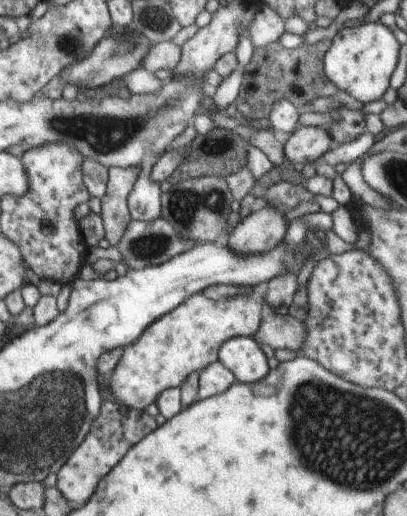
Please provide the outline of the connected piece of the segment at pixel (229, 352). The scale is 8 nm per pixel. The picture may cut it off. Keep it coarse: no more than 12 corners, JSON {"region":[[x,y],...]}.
{"region":[[252,336],[226,341],[217,361],[237,382],[258,383],[270,371]]}

